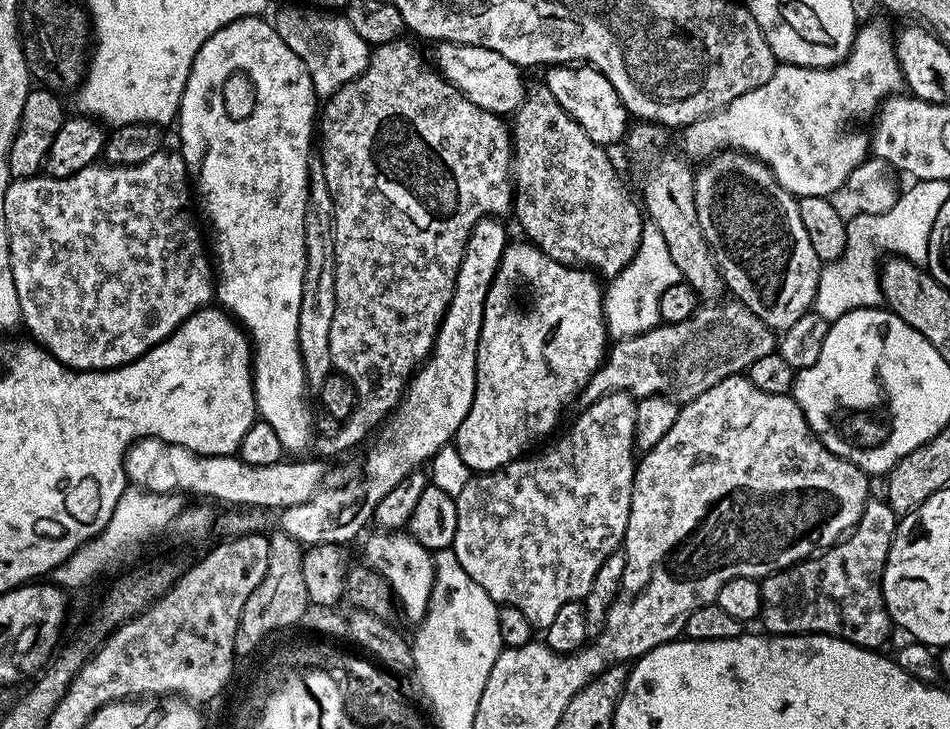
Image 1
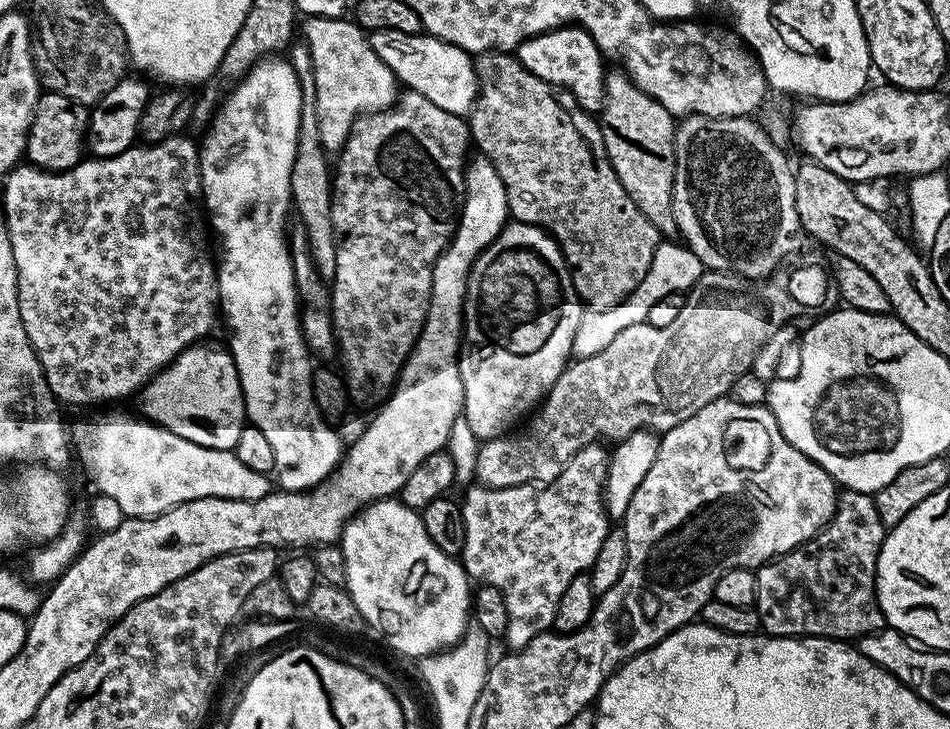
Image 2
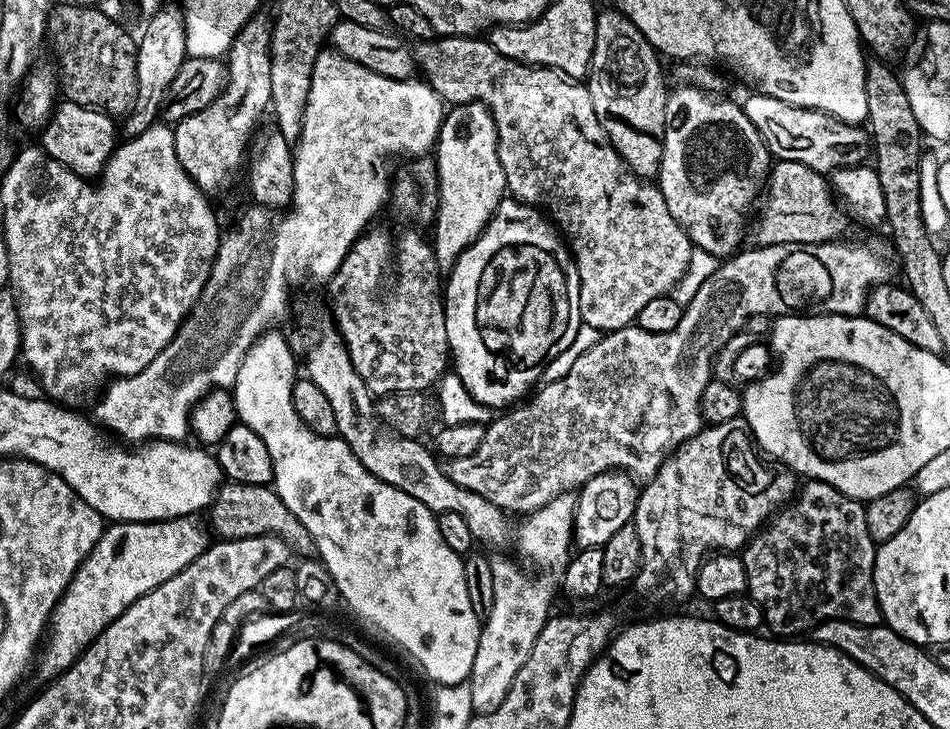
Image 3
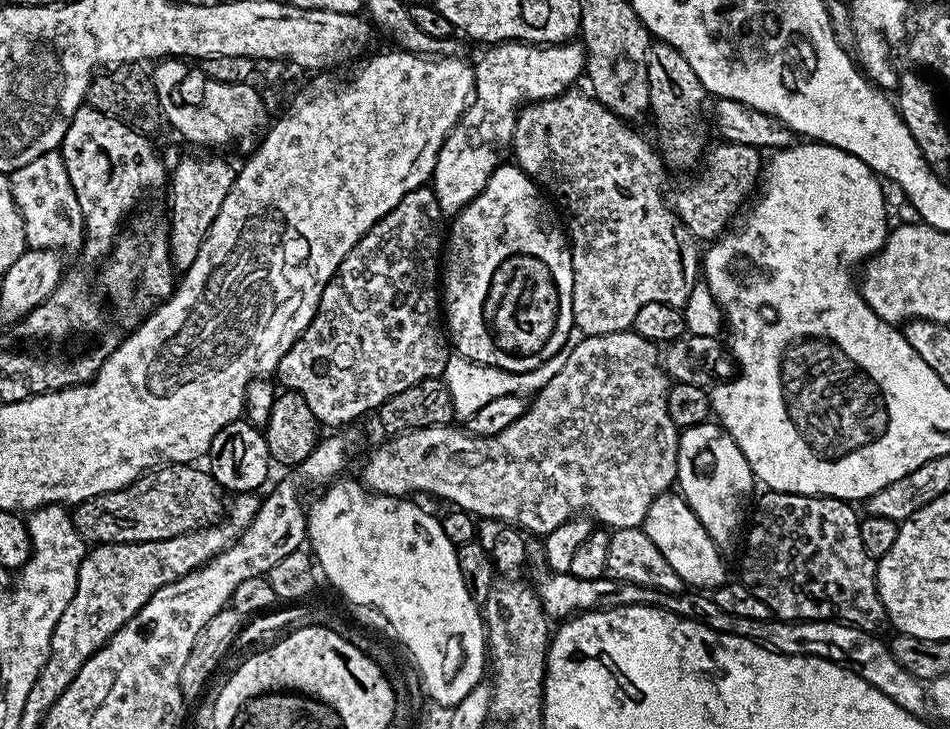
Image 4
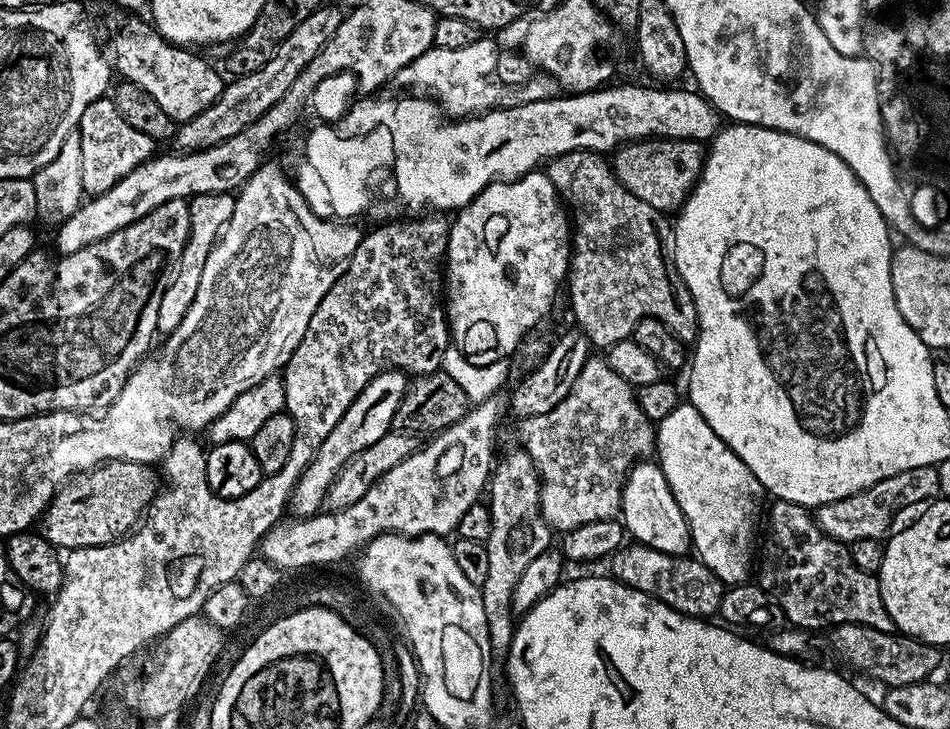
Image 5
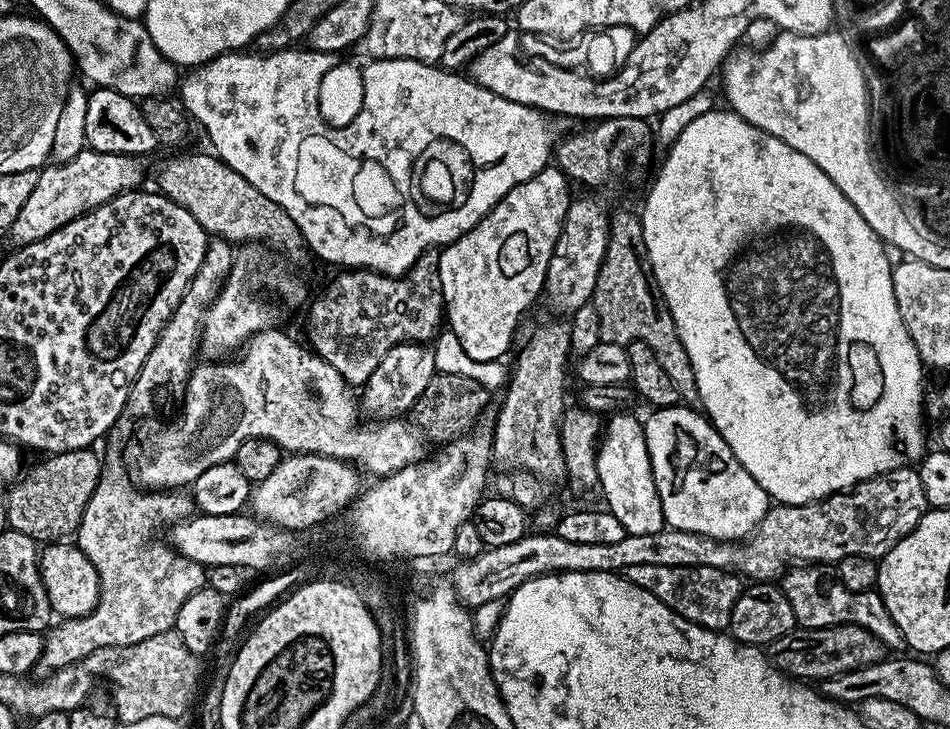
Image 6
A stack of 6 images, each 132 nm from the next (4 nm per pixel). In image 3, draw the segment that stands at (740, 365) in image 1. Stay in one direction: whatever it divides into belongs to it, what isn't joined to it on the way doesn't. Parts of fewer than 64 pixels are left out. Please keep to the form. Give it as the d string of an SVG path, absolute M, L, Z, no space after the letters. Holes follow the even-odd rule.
M761 244L751 247L748 249L745 247L743 250L727 257L723 263L716 267L714 274L710 274L710 278L706 278L706 282L702 282L702 286L698 288L698 294L694 294L692 301L684 305L682 322L678 322L678 326L674 326L674 330L670 330L666 334L650 334L641 328L629 326L620 328L616 332L601 335L600 341L594 346L590 346L590 350L586 350L586 354L582 354L577 358L574 366L570 366L570 370L565 376L549 384L537 387L534 394L529 395L523 402L517 403L511 410L497 415L500 417L492 425L489 423L485 427L482 446L478 446L478 450L474 450L474 454L470 454L470 458L456 458L447 461L446 471L448 477L454 482L458 482L458 486L466 486L466 490L474 490L474 494L482 494L482 498L494 502L494 506L505 509L512 514L515 514L515 512L527 514L546 506L548 502L558 498L564 492L579 489L590 478L594 478L603 472L619 470L627 472L633 478L641 478L640 476L651 478L655 476L656 471L664 465L665 460L672 455L675 449L686 443L691 436L696 436L700 432L702 427L700 418L702 392L706 390L706 386L714 378L714 361L719 349L732 336L745 331L746 325L744 323L747 320L754 319L755 316L772 315L772 318L779 318L796 312L792 307L792 300L788 300L788 292L784 292L784 284L780 284L780 276L776 276L776 264L784 264L784 260L788 260L788 256L796 256L800 248L792 251L792 244Z

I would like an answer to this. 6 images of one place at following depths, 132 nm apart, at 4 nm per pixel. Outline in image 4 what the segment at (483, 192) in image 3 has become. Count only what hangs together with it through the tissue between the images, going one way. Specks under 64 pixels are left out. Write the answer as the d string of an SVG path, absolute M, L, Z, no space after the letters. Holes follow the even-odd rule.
M509 42L506 44L494 44L483 49L480 61L475 61L476 86L474 95L465 108L460 120L451 132L445 136L442 146L438 150L436 165L432 171L430 187L437 196L438 206L445 214L460 212L490 182L490 174L499 168L502 163L500 155L509 151L512 143L512 135L516 129L516 114L521 106L537 100L550 100L553 96L561 96L569 91L576 79L583 77L586 72L586 53L579 43L566 44L526 44L523 42Z

